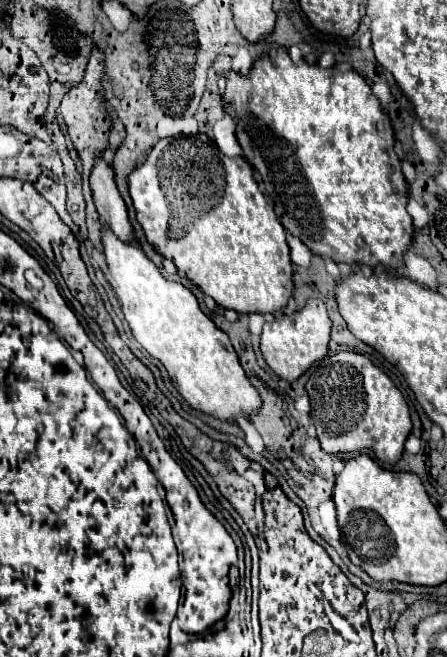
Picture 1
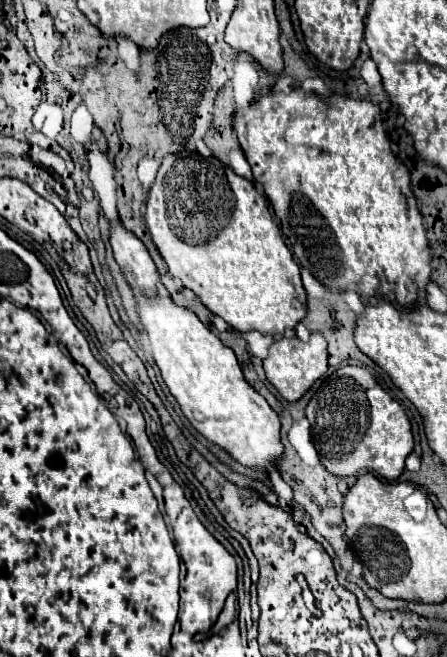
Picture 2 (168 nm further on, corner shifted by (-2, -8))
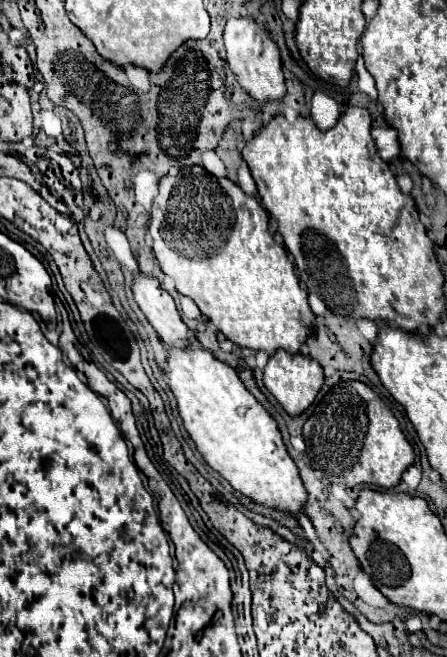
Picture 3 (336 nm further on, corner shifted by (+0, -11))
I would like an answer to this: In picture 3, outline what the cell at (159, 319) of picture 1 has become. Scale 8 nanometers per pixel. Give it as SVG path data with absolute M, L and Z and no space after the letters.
M190 345L188 349L168 347L166 377L176 395L184 429L204 461L254 503L284 511L292 517L304 515L308 499L298 467L286 451L276 421L244 387L236 371L214 359L210 351Z

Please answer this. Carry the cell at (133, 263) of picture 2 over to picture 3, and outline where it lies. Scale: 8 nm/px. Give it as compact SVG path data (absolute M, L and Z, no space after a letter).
M138 273L134 279L134 299L148 317L150 325L156 329L158 337L166 345L174 345L178 349L186 349L190 345L188 341L188 327L178 315L178 309L174 305L174 299L160 287L160 283L154 277Z

